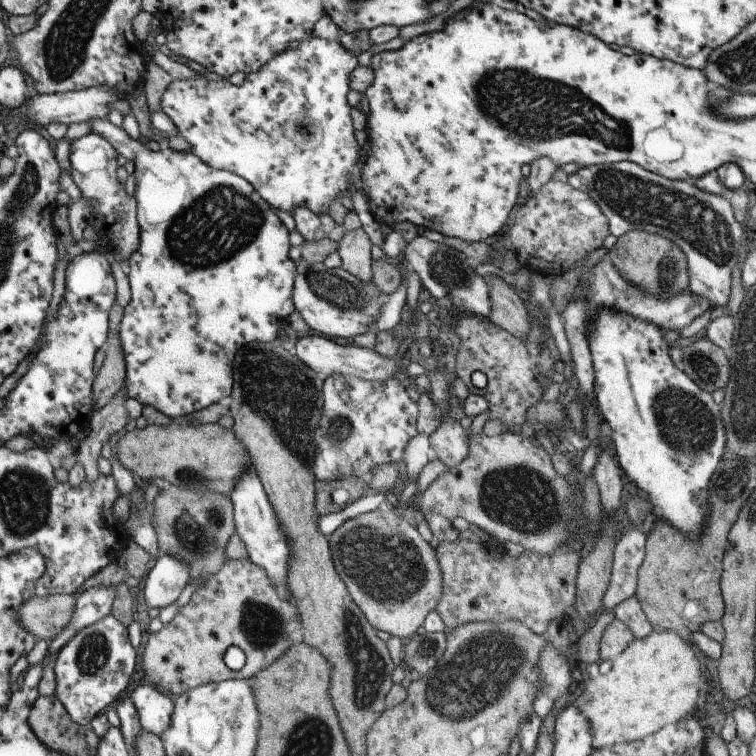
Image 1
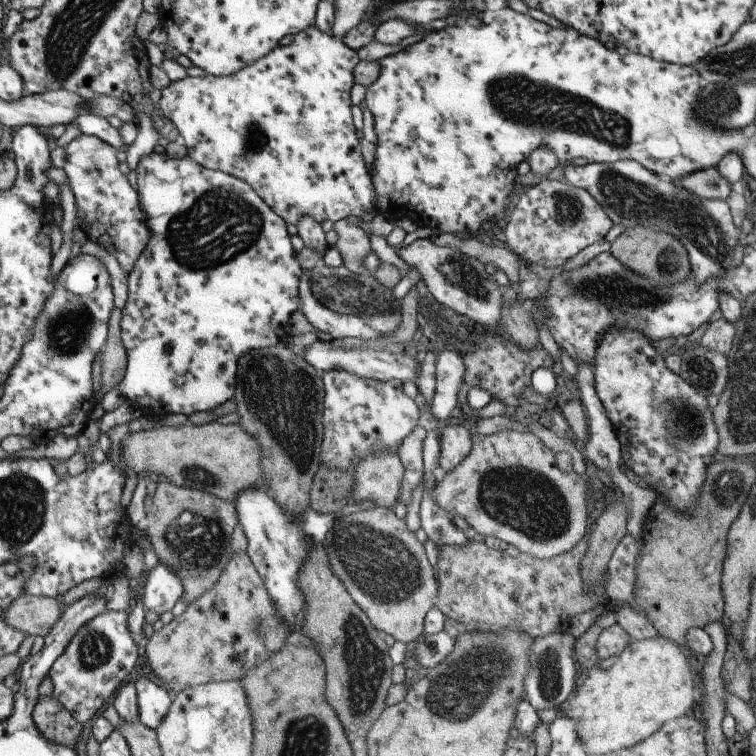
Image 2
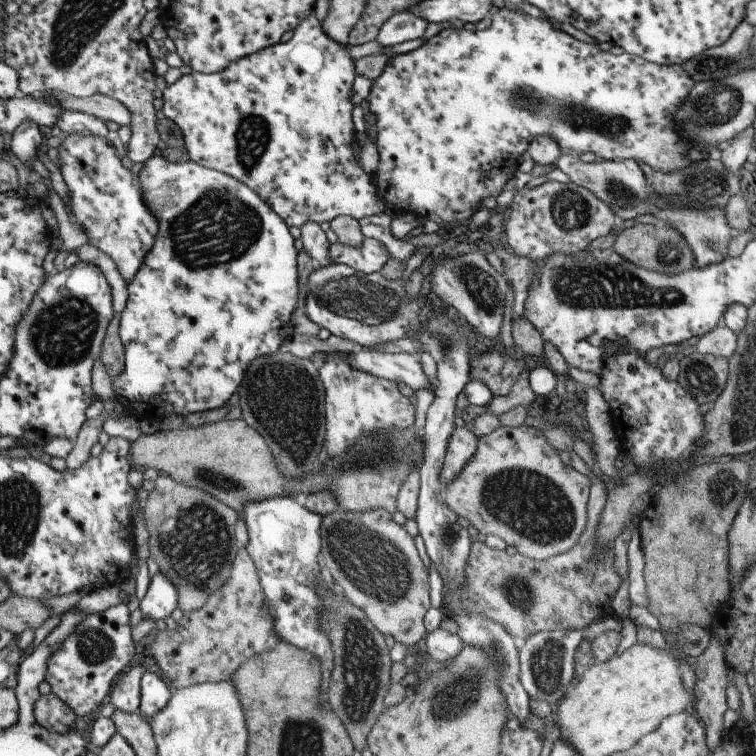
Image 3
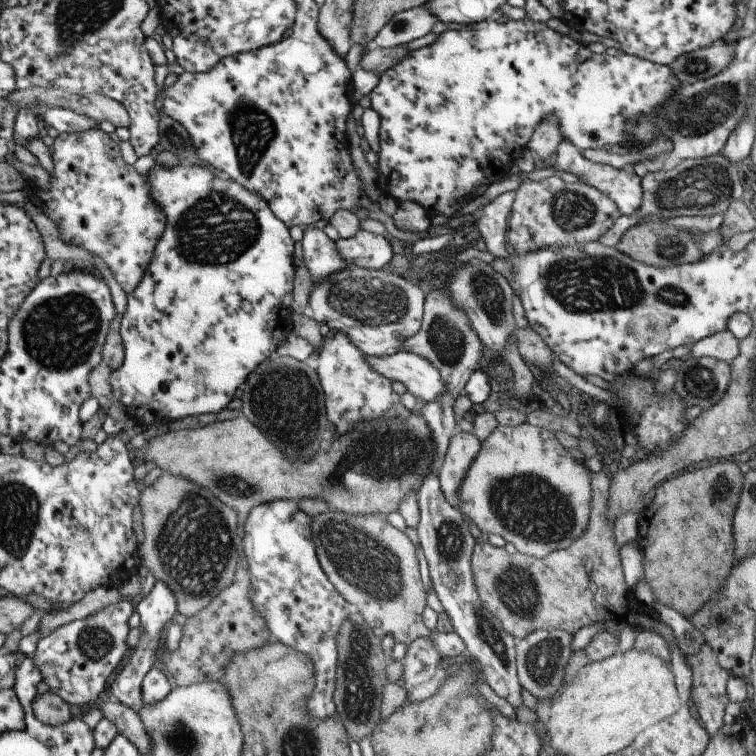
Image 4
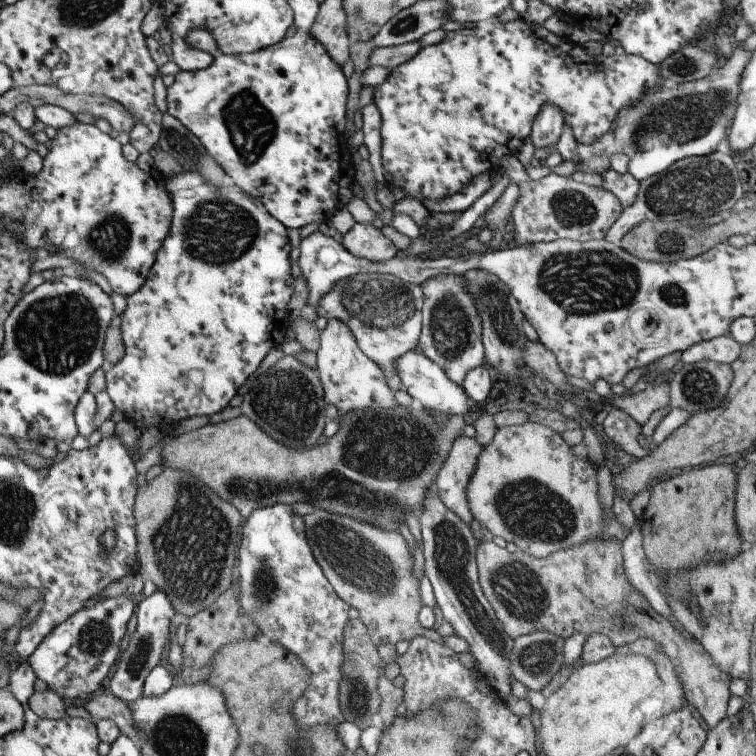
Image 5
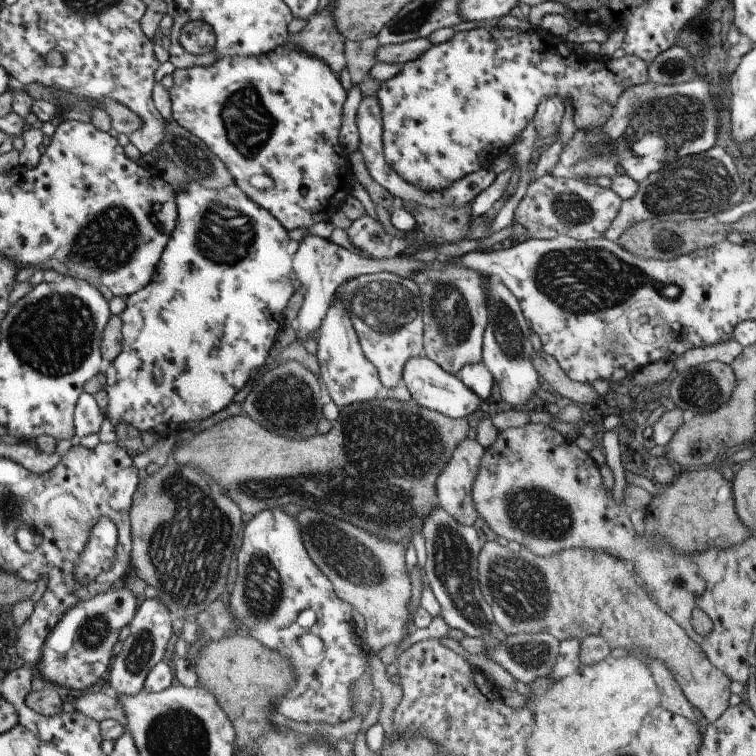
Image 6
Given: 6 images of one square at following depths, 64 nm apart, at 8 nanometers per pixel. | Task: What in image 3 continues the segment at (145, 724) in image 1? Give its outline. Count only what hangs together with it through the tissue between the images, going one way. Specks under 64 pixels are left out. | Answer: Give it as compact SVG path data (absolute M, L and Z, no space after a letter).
M144 672L140 681L140 706L138 712L147 720L160 712L170 700L172 694L168 686L156 674Z

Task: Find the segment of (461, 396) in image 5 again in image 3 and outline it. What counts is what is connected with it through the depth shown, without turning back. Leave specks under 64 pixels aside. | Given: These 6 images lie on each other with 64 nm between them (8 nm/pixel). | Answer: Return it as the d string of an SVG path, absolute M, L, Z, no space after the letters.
M362 349L348 353L349 364L359 371L395 383L404 382L414 390L426 388L428 378L422 366L410 353L387 353L378 349Z

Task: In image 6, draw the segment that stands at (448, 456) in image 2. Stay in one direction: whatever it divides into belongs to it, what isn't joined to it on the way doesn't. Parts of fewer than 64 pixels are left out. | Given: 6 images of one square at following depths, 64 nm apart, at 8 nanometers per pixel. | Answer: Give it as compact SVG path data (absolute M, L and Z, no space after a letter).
M466 437L457 444L448 464L444 467L441 475L438 476L435 488L436 501L450 515L453 516L461 525L470 526L479 517L476 507L472 500L472 487L474 479L479 471L480 461L485 448L475 439Z

